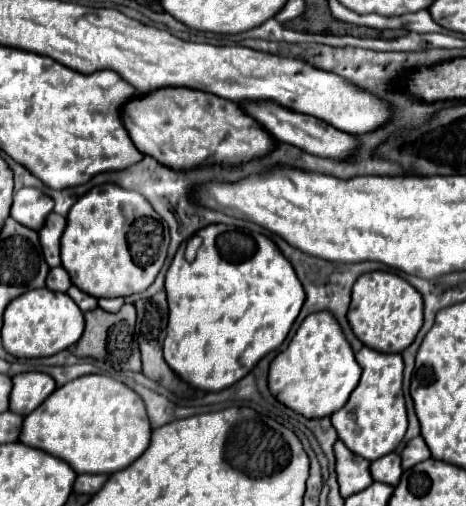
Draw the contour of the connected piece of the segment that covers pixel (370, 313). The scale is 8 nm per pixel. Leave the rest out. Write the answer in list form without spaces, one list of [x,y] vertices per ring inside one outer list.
[[[369,272],[353,286],[349,324],[355,336],[377,352],[403,352],[423,326],[423,300],[421,294],[401,276],[391,272]]]

